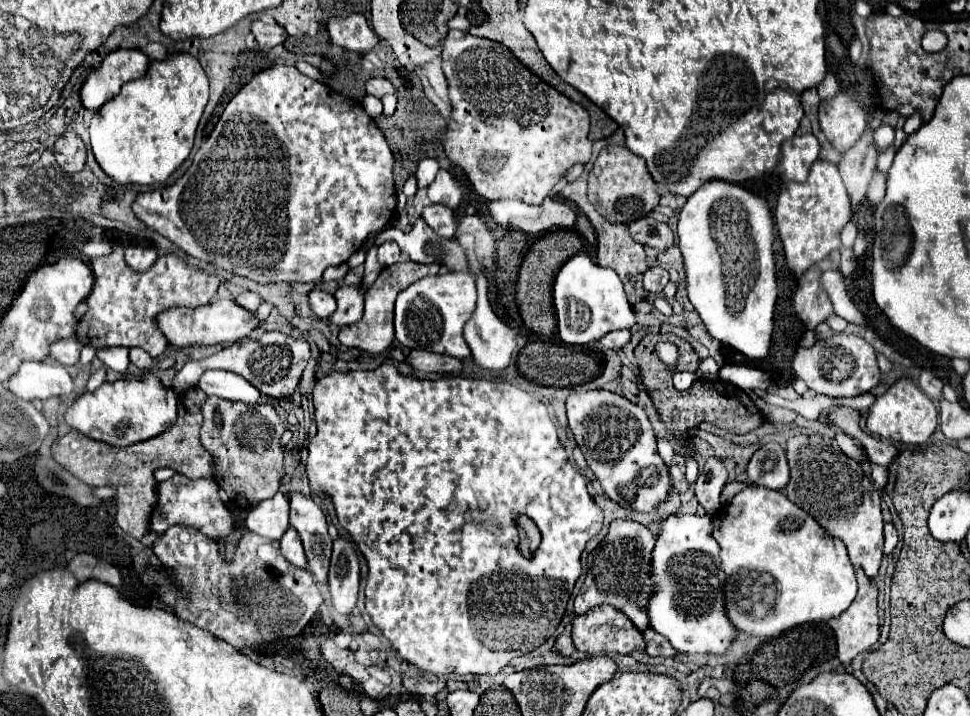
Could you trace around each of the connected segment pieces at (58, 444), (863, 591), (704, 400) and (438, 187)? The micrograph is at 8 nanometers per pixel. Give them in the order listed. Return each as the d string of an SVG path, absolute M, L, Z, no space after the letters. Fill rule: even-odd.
M191 387L193 391L191 397L183 397L177 405L177 421L161 433L159 437L153 437L151 441L141 441L131 447L119 449L111 447L99 441L89 441L81 433L69 431L61 439L57 439L51 447L53 459L61 465L67 467L79 481L91 485L91 487L113 487L115 489L115 499L117 499L117 525L129 533L133 539L141 539L143 535L149 533L149 523L151 523L151 513L157 501L157 481L155 481L155 471L161 467L171 467L175 471L181 471L181 475L189 479L201 479L201 477L211 477L213 475L213 457L203 449L199 441L199 429L201 429L201 405L207 399L201 389Z
M857 569L857 581L859 593L851 607L841 617L829 621L837 639L837 657L843 663L849 663L855 655L869 649L879 639L877 587L863 569Z
M659 333L659 335L647 335L641 339L641 343L635 347L635 357L639 361L639 369L641 369L641 381L643 385L647 387L649 395L651 395L651 401L661 417L661 421L667 425L667 429L671 433L675 433L679 439L683 437L689 437L689 431L699 425L701 421L707 421L707 423L713 423L729 433L735 433L735 435L743 435L743 433L749 433L753 429L757 429L761 423L763 423L763 415L761 411L755 407L753 400L741 389L727 385L729 389L725 393L719 393L715 383L711 381L695 381L687 391L677 391L673 387L673 371L667 369L667 365L659 359L659 357L653 357L653 345L657 341L669 341L669 343L675 343L677 349L679 349L679 359L677 359L677 365L675 365L675 371L695 371L697 365L699 365L699 357L695 355L693 347L679 339L677 335L673 333Z
M439 169L435 181L429 185L427 189L431 203L437 205L445 205L449 209L457 209L459 207L459 199L461 199L461 187L455 181L455 177L449 171Z

